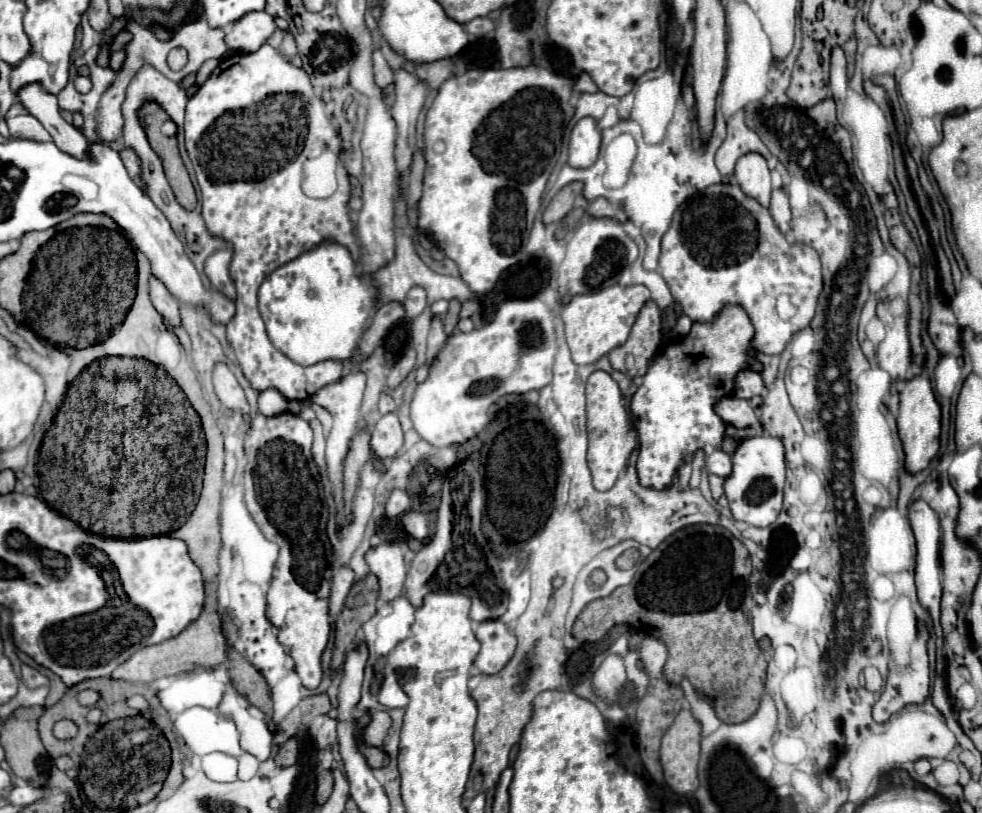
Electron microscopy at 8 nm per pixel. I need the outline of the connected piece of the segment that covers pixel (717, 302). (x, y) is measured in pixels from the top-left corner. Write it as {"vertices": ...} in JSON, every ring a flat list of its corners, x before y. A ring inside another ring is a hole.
{"vertices":[[730,183,712,185,696,193,696,197,690,197,688,201,684,201,684,205,680,205,680,209,676,209,676,217,672,219,672,225,662,239,660,275,670,287,674,299,682,305,684,313,692,321,712,321,712,317,728,303,742,305,756,329,752,345,756,351,766,355,782,353,790,337,810,325,822,291,822,267,818,253,802,243,790,245,774,225,770,211,758,201,744,197,744,193,740,193,740,187],[782,293,792,295,792,301,798,305,798,313,788,321,782,321,774,311,776,299]]}

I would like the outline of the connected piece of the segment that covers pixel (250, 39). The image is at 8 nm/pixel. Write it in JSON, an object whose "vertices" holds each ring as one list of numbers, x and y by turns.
{"vertices":[[266,11,248,13,228,27,226,45,234,51,252,53,258,51,268,41,268,37,272,37,274,31,276,23]]}

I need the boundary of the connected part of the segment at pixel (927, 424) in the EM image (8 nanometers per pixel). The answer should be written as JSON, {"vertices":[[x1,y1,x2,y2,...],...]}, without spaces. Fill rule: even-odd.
{"vertices":[[912,377,904,383,904,389,900,393,900,415,898,415,898,433,904,443,906,453,906,469,910,473,918,473,928,467,932,457,940,449,940,405,934,397,932,385,928,377]]}

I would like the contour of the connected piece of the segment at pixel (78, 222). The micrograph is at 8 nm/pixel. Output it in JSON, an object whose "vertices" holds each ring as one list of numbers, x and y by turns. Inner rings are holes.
{"vertices":[[78,213,74,215,68,223,64,223,66,227,82,227,82,225,92,225,92,227,108,227,108,229,118,229,116,223,108,217,108,215,96,215,96,213]]}

